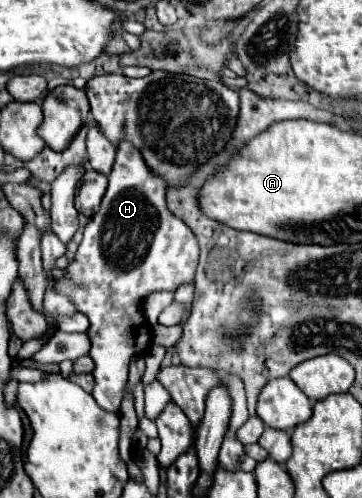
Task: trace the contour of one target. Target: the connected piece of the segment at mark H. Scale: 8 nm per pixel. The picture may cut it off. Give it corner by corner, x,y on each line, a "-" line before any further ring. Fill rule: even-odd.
122,141
116,151
114,167
108,175
108,189
102,199
100,211
90,219
90,223
84,229
84,239
78,247
78,253
68,267
68,277
64,281
58,281
58,291
68,295
80,313
84,313
90,319
88,337
92,341
90,357
94,359
94,379
96,387
92,391
96,403
110,411
118,413
124,385
128,379
128,365
134,355
146,353
150,347
150,325
144,321
142,315
142,301
152,293
160,289
176,291
180,283
192,281
194,271
198,265
198,239
190,231
182,219
174,217
170,209
166,209
166,183
152,175
142,161
142,155
138,149
134,149
128,141
-
148,331
148,341
142,341
138,335
144,335

